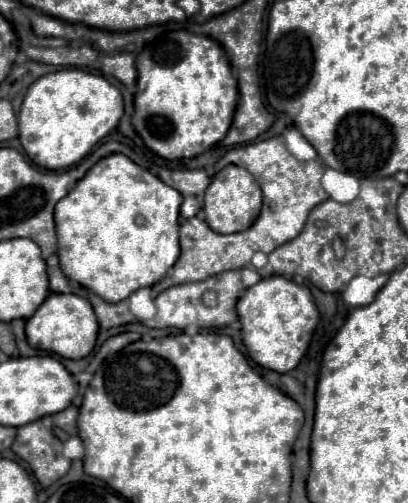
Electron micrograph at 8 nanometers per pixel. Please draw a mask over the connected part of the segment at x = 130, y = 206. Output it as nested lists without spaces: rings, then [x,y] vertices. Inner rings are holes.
[[[113,153],[97,161],[73,191],[55,205],[57,255],[61,271],[91,289],[103,301],[119,303],[141,287],[161,281],[179,257],[179,205],[183,197],[159,177],[133,163],[123,153]]]

